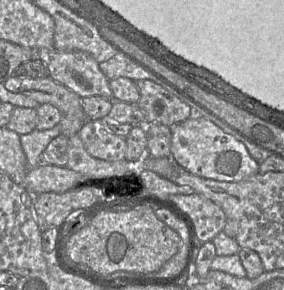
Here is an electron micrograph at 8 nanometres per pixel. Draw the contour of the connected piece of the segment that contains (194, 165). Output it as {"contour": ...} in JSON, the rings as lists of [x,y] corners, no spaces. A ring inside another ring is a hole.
{"contour":[[[189,118],[171,127],[171,158],[194,175],[218,181],[238,182],[259,172],[259,163],[250,156],[246,147],[205,118]]]}

